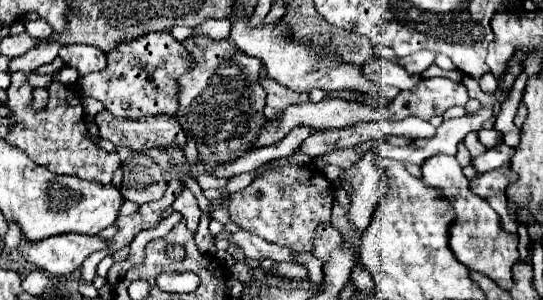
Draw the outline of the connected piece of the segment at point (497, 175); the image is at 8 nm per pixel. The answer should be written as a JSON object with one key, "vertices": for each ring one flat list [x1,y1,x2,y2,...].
{"vertices":[[502,166,492,172,478,174,476,178,470,180,470,190,482,200,486,200,498,212,502,220,502,228,510,234,518,232,518,224,514,216,510,216,506,206,506,188,514,184,514,180,518,180,518,176,514,176,514,170,510,166]]}

